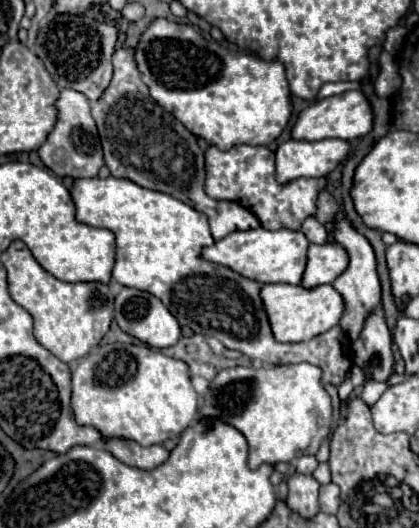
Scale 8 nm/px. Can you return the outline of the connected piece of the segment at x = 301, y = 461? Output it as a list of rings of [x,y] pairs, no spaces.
[[[299,456],[297,458],[297,472],[301,472],[301,474],[313,474],[313,470],[317,468],[317,460],[315,460],[315,456]]]

